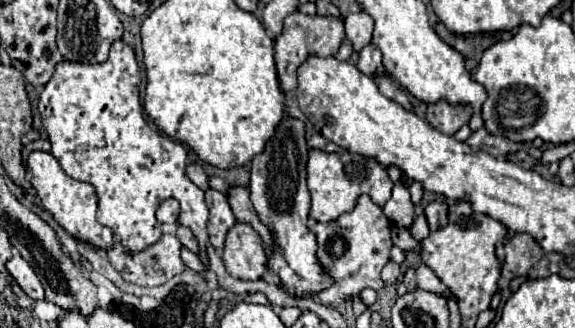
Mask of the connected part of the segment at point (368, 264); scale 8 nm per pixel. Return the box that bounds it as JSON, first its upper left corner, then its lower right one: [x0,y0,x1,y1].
[313,194,393,306]

